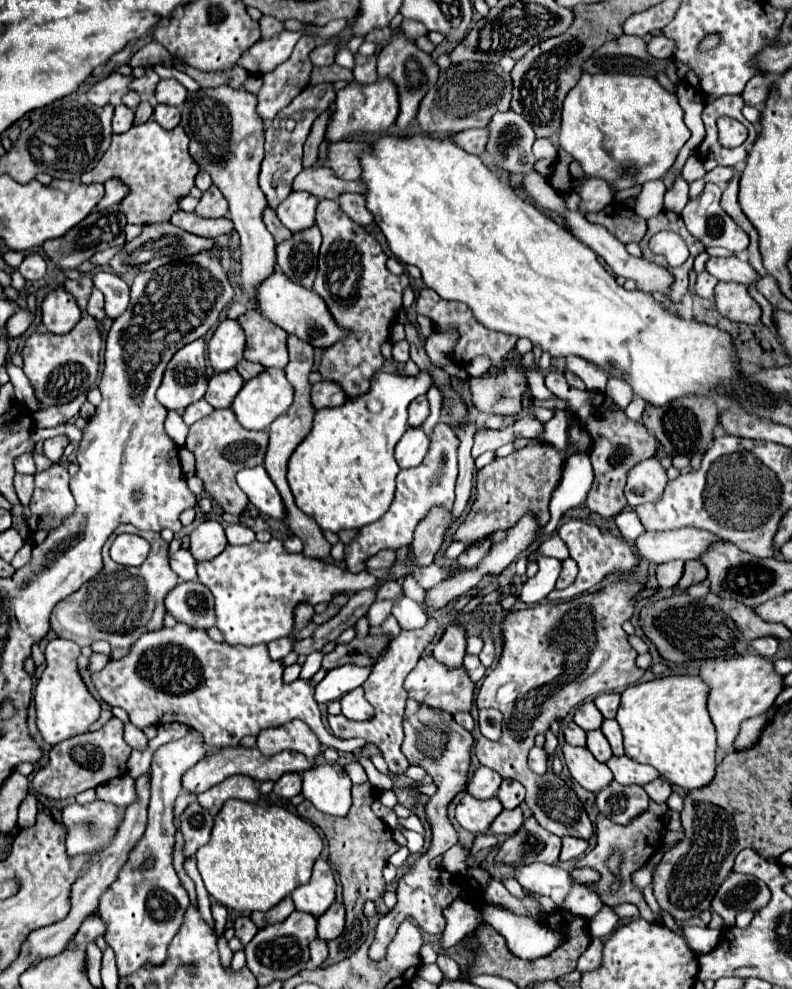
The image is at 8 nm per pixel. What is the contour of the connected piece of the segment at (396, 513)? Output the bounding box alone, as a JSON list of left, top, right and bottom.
[345,422,459,574]

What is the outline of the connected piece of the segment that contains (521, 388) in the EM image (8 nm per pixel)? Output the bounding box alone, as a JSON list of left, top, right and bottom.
[471,360,527,420]

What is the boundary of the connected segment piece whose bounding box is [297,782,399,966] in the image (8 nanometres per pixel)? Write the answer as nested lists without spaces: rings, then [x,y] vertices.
[[[365,782],[361,786],[353,786],[351,796],[353,796],[351,810],[343,818],[325,816],[319,810],[311,808],[311,804],[299,804],[297,806],[297,814],[301,818],[309,820],[311,824],[319,826],[321,832],[325,834],[325,838],[327,838],[329,862],[339,872],[341,886],[343,886],[343,904],[345,904],[345,910],[347,910],[345,930],[339,938],[329,942],[329,956],[323,962],[323,966],[331,966],[331,964],[337,964],[337,962],[345,960],[365,942],[369,926],[367,926],[367,918],[363,916],[363,904],[367,900],[377,900],[379,896],[383,896],[383,892],[387,888],[387,884],[383,880],[383,868],[385,868],[389,856],[399,848],[399,844],[393,840],[391,828],[385,822],[377,822],[377,818],[373,816],[373,810],[371,810],[373,786],[369,782]]]

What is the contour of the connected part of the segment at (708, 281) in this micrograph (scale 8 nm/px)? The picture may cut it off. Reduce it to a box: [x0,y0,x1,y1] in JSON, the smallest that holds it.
[695,272,717,298]

